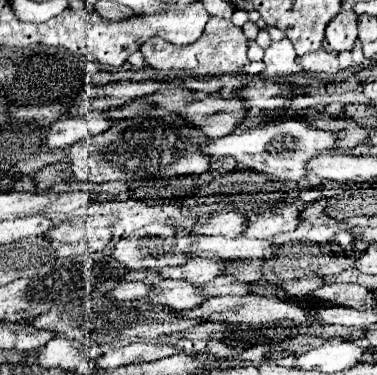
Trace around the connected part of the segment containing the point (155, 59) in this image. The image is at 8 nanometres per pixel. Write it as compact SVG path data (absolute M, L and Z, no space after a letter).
M216 16L208 20L202 36L192 44L176 46L160 38L150 38L140 46L140 52L144 54L146 64L150 64L156 70L164 70L164 72L166 70L192 70L198 76L234 74L234 72L240 72L240 68L250 62L246 56L246 36L230 20L216 18Z

